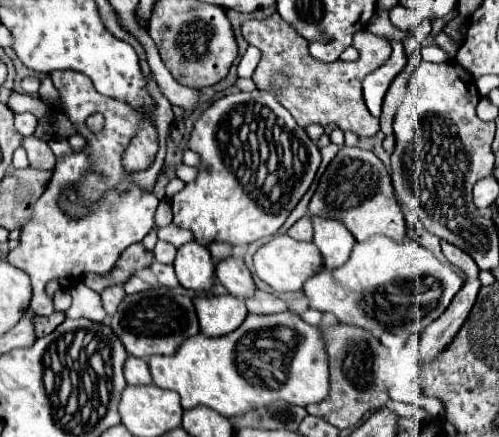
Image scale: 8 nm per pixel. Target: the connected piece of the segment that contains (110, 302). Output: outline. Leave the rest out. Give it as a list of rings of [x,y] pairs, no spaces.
[[[113,286],[113,288],[105,288],[105,292],[101,292],[101,300],[103,300],[103,308],[109,316],[113,316],[113,312],[117,312],[117,306],[121,304],[121,300],[125,298],[125,290],[123,286]]]

